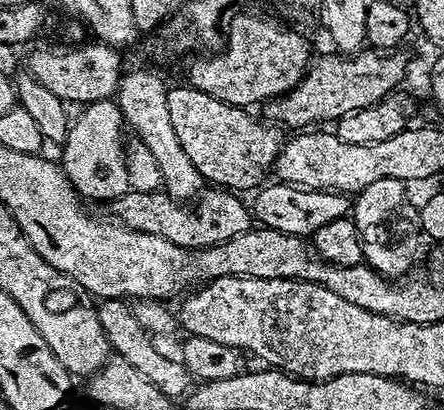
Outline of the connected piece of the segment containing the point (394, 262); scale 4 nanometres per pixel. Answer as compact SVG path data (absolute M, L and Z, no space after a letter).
M380 179L357 193L352 204L352 219L361 238L363 261L386 279L405 277L420 241L417 207L406 204L405 183L398 179Z

